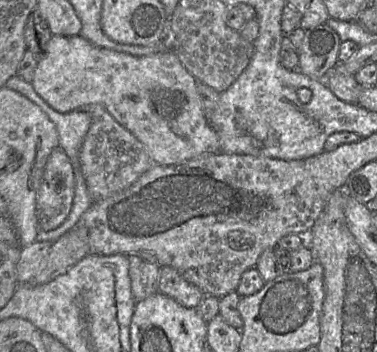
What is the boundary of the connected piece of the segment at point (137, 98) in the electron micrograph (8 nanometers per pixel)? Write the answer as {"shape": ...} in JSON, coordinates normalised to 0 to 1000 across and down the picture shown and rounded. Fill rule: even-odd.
{"shape":[[[141,99],[122,148],[101,162],[82,233],[90,259],[146,315],[180,321],[239,298],[271,298],[385,418],[408,466],[464,469],[544,435],[584,432],[581,392],[538,315],[525,230],[491,196],[456,142],[390,159],[353,159],[255,131],[210,102]]]}

